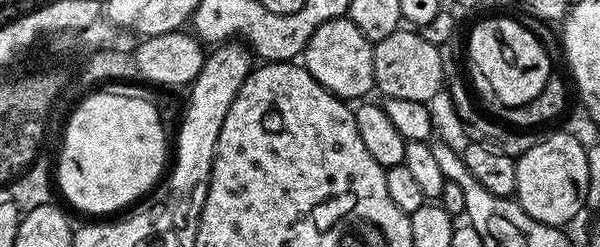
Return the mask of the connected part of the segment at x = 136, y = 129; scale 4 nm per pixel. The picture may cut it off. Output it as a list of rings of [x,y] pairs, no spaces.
[[[95,93],[92,95],[92,97],[85,98],[84,101],[81,102],[80,105],[77,106],[76,109],[72,111],[71,118],[69,118],[67,121],[67,130],[65,130],[63,133],[63,150],[61,150],[59,153],[59,185],[57,181],[58,192],[60,189],[60,191],[63,192],[64,195],[67,196],[68,199],[71,200],[72,203],[75,204],[77,208],[84,209],[84,211],[87,213],[115,213],[118,211],[118,209],[125,208],[126,205],[130,203],[130,201],[135,201],[138,199],[139,196],[142,195],[142,193],[149,192],[150,189],[154,187],[155,180],[157,180],[159,176],[161,175],[162,177],[164,176],[165,170],[163,171],[163,164],[165,164],[167,161],[166,163],[167,165],[169,161],[169,141],[167,145],[167,137],[169,137],[168,130],[163,128],[163,124],[161,123],[161,119],[159,118],[159,112],[157,112],[155,109],[154,100],[147,98],[146,101],[146,99],[143,97],[126,97],[126,95],[123,93]]]

